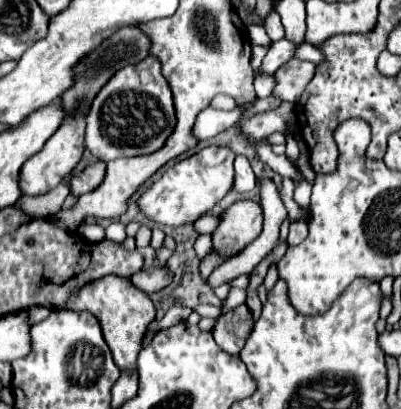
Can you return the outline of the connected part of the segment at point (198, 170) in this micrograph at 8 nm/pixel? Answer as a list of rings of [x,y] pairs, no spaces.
[[[208,146],[200,152],[184,158],[182,162],[168,168],[160,180],[156,180],[150,188],[146,188],[138,198],[140,212],[158,224],[164,226],[184,226],[194,224],[200,216],[210,212],[230,190],[234,184],[234,152],[224,146]]]

